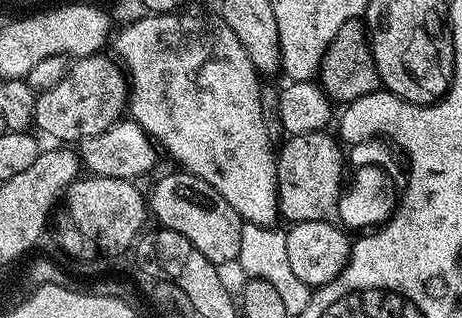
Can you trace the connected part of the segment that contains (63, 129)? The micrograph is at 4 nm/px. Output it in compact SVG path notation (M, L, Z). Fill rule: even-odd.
M97 54L75 59L67 67L66 76L60 78L60 82L56 82L56 86L52 86L52 90L37 93L34 102L33 127L43 137L45 137L44 135L51 136L54 142L70 142L66 140L81 142L96 134L104 134L104 130L108 130L112 125L123 119L128 108L128 80L123 69L109 55L107 55L108 57L104 55Z

